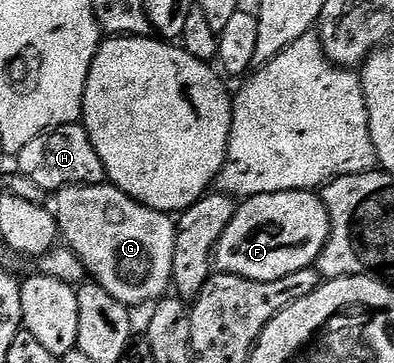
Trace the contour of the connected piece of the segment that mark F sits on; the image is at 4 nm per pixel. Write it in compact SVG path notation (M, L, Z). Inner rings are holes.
M298 189L249 197L236 208L229 227L225 227L213 254L213 265L220 273L232 273L254 281L285 279L285 275L293 275L293 271L312 268L330 234L329 211L318 192Z

